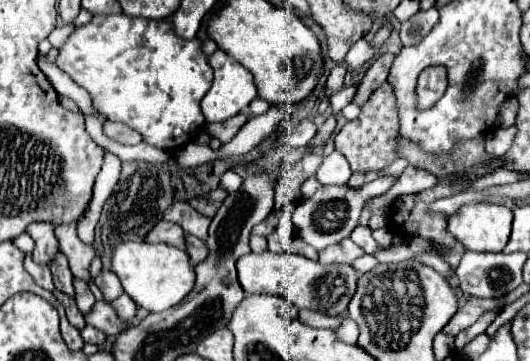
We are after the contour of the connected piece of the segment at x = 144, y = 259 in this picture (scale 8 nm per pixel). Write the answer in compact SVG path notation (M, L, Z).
M119 243L111 253L111 271L121 279L125 293L137 303L137 307L143 307L149 313L165 311L177 305L195 283L195 273L191 263L187 261L187 253L165 243Z

